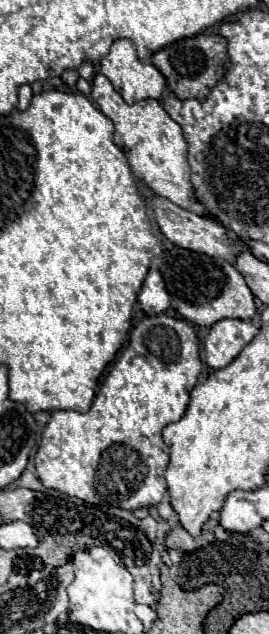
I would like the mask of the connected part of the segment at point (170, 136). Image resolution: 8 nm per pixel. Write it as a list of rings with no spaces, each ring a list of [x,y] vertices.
[[[101,73],[93,77],[93,101],[99,109],[115,123],[115,143],[127,153],[131,171],[143,179],[157,195],[173,201],[175,205],[193,211],[197,215],[207,215],[201,203],[191,199],[193,185],[191,185],[191,169],[187,163],[187,141],[179,123],[175,123],[167,111],[161,107],[157,99],[143,99],[139,103],[127,105],[123,97],[113,89],[109,79]]]

